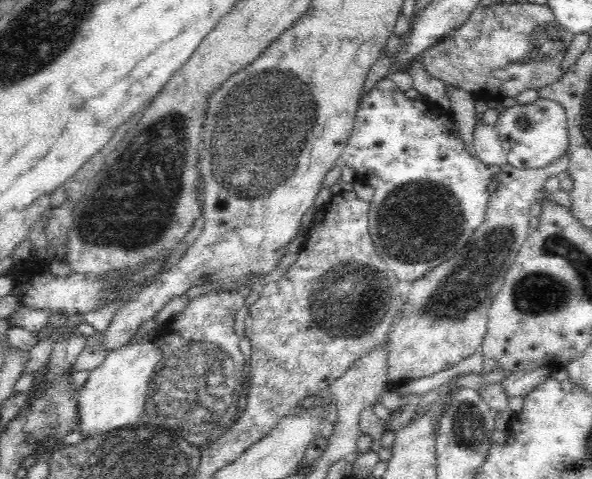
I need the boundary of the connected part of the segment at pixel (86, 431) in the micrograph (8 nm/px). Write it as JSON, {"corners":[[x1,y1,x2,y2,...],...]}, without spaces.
{"corners":[[158,332,146,334,134,346,124,344,109,352,104,362,90,371,87,381,77,398,79,413,78,430,86,437,112,432,140,422,154,370,163,357,164,338]]}

